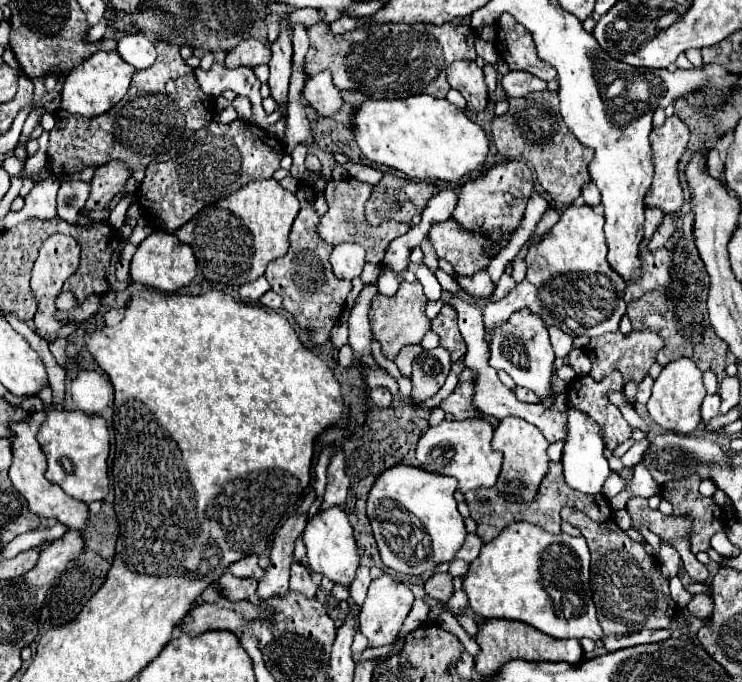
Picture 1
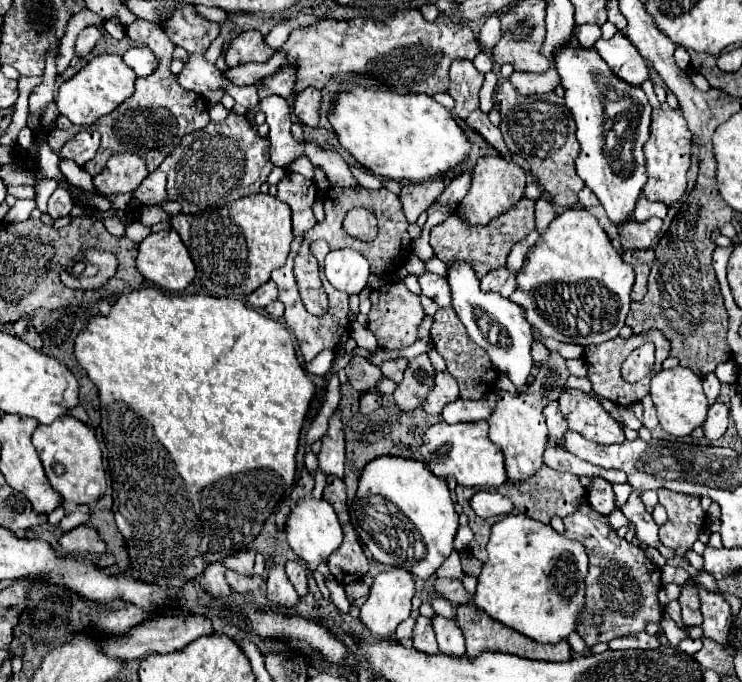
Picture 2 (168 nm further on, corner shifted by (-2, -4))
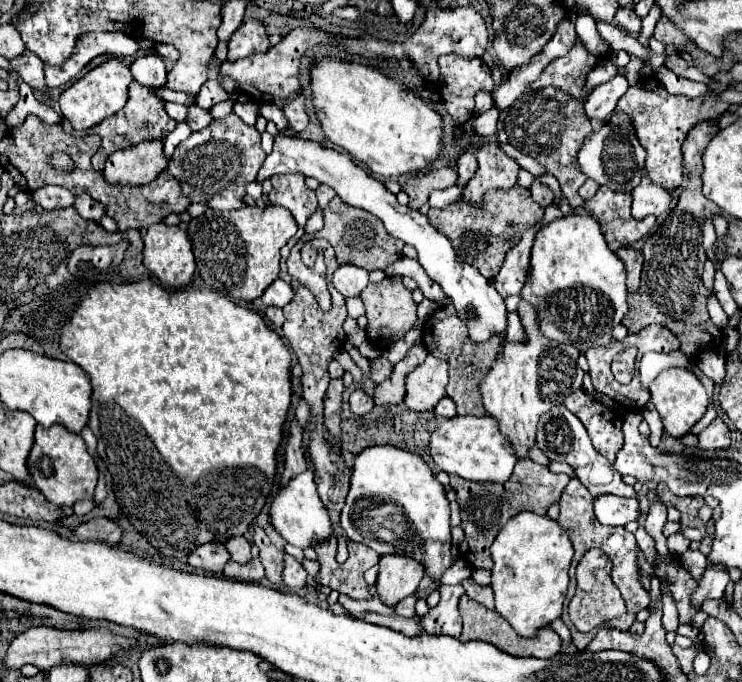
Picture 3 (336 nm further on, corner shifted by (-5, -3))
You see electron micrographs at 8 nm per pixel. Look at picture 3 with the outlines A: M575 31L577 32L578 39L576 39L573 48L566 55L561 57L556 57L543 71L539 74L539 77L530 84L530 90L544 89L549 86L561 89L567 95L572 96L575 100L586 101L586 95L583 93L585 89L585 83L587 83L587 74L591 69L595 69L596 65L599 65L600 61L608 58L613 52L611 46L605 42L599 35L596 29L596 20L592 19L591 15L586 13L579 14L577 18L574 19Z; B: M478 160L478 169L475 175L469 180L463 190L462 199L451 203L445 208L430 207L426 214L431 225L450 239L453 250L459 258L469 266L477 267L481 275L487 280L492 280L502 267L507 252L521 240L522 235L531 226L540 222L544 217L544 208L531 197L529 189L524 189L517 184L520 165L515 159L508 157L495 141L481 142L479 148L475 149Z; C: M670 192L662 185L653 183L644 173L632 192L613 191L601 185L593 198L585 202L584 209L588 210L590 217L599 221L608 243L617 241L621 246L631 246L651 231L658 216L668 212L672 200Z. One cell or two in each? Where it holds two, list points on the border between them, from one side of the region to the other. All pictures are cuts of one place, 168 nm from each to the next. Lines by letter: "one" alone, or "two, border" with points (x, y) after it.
A: two, border (578, 38), (582, 40), (589, 50), (602, 59)
B: two, border (516, 185), (508, 189), (488, 189), (483, 194), (481, 204), (474, 204), (462, 198)
C: two, border (630, 192), (631, 214), (635, 218), (652, 214), (655, 218)

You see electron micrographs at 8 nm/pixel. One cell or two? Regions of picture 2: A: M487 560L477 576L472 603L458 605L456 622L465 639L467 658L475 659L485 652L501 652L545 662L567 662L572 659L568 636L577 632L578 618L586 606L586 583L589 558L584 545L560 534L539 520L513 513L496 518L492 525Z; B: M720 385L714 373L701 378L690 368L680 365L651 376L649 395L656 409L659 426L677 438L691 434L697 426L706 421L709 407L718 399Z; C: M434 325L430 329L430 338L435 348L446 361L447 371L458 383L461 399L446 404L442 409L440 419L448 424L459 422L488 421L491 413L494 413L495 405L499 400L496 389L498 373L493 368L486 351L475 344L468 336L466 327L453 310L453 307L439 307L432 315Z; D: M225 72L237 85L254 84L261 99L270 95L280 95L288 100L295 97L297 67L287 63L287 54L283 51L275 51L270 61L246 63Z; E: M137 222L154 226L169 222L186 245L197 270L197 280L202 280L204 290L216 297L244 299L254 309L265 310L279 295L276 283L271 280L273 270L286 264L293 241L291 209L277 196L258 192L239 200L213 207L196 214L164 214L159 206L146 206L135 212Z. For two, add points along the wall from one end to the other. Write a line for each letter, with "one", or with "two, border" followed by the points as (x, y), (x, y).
A: two, border (471, 603), (497, 621), (512, 627), (535, 641), (555, 644), (562, 639), (566, 640)
B: two, border (702, 378), (702, 390), (709, 406)
C: two, border (494, 391), (487, 391), (479, 398), (461, 399)
D: two, border (287, 63), (281, 65), (273, 73), (261, 77), (254, 84)
E: two, border (270, 280), (265, 281), (243, 298)

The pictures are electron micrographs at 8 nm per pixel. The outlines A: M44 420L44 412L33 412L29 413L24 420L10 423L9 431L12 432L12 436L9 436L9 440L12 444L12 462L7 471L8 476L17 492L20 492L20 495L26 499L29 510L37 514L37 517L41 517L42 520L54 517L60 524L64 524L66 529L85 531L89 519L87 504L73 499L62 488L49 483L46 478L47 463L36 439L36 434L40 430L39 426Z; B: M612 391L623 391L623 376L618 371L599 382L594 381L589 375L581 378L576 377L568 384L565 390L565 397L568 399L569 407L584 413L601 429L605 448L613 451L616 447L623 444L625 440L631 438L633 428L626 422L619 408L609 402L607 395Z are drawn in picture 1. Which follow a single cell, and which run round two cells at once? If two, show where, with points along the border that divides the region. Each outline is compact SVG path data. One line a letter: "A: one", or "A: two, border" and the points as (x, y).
A: one
B: one

